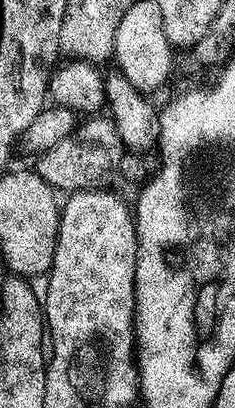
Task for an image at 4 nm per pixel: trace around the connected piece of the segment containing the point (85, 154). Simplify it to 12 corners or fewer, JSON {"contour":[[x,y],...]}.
{"contour":[[109,118],[50,143],[36,170],[58,193],[119,178],[122,139]]}

